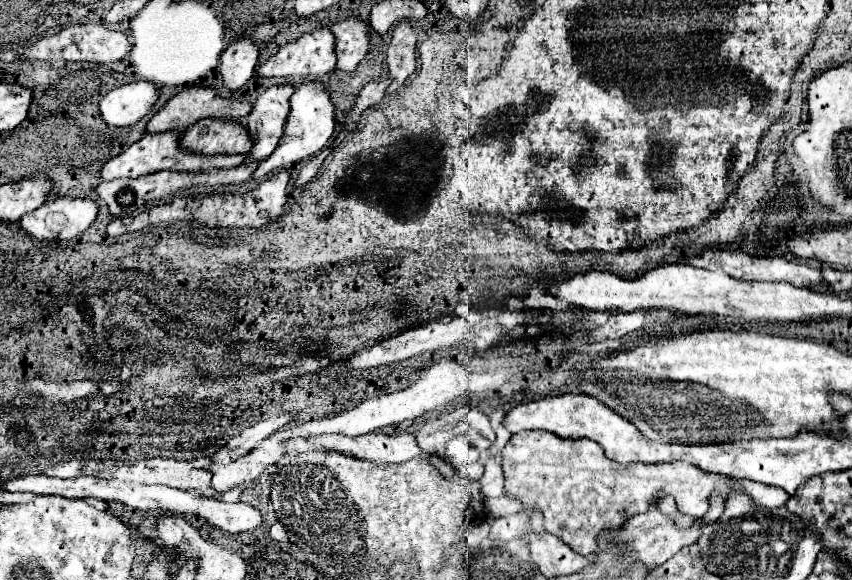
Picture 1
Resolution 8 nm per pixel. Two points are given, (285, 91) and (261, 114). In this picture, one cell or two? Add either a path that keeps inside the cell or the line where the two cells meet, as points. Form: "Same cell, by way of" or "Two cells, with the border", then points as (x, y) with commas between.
Same cell, by way of (264, 99)

